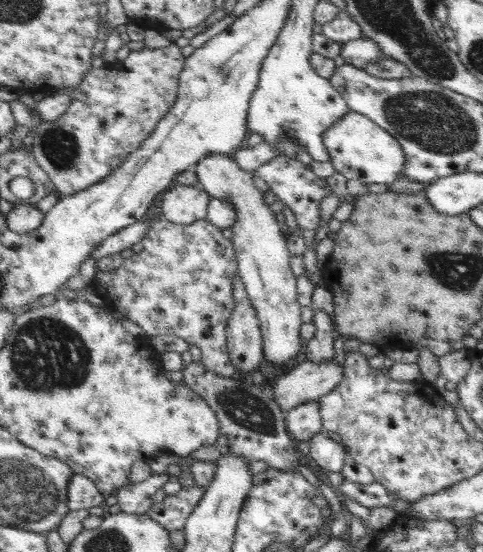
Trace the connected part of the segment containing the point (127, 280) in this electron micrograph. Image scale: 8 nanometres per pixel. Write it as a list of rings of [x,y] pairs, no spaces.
[[[164,215],[160,221],[152,223],[148,237],[142,241],[144,251],[134,253],[134,257],[126,259],[122,267],[112,271],[98,271],[90,287],[94,289],[96,297],[104,301],[108,311],[118,311],[130,323],[140,327],[144,337],[158,337],[158,335],[178,335],[188,345],[196,345],[202,351],[202,363],[216,371],[226,379],[238,377],[236,367],[228,357],[228,323],[236,313],[236,281],[234,275],[240,271],[240,261],[236,253],[236,245],[232,239],[222,235],[222,229],[214,225],[208,217],[200,219],[192,225],[176,225]]]

